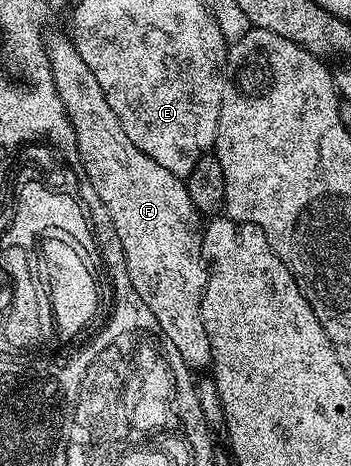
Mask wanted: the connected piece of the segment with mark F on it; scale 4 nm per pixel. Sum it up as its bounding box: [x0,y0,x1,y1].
[45,34,210,368]

